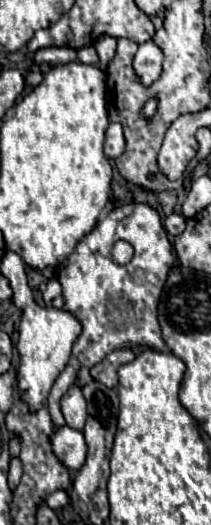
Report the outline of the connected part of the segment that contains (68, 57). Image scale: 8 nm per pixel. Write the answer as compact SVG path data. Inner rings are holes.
M42 48L34 54L34 64L52 64L52 66L60 66L66 62L76 62L78 56L74 50L70 48Z

